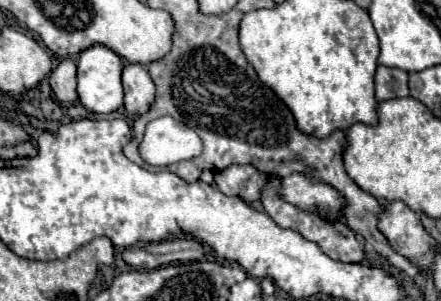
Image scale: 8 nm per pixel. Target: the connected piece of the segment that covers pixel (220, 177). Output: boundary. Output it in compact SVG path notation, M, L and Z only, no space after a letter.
M229 166L227 170L215 172L217 188L227 196L239 196L245 202L261 198L261 190L267 186L269 176L255 166Z

